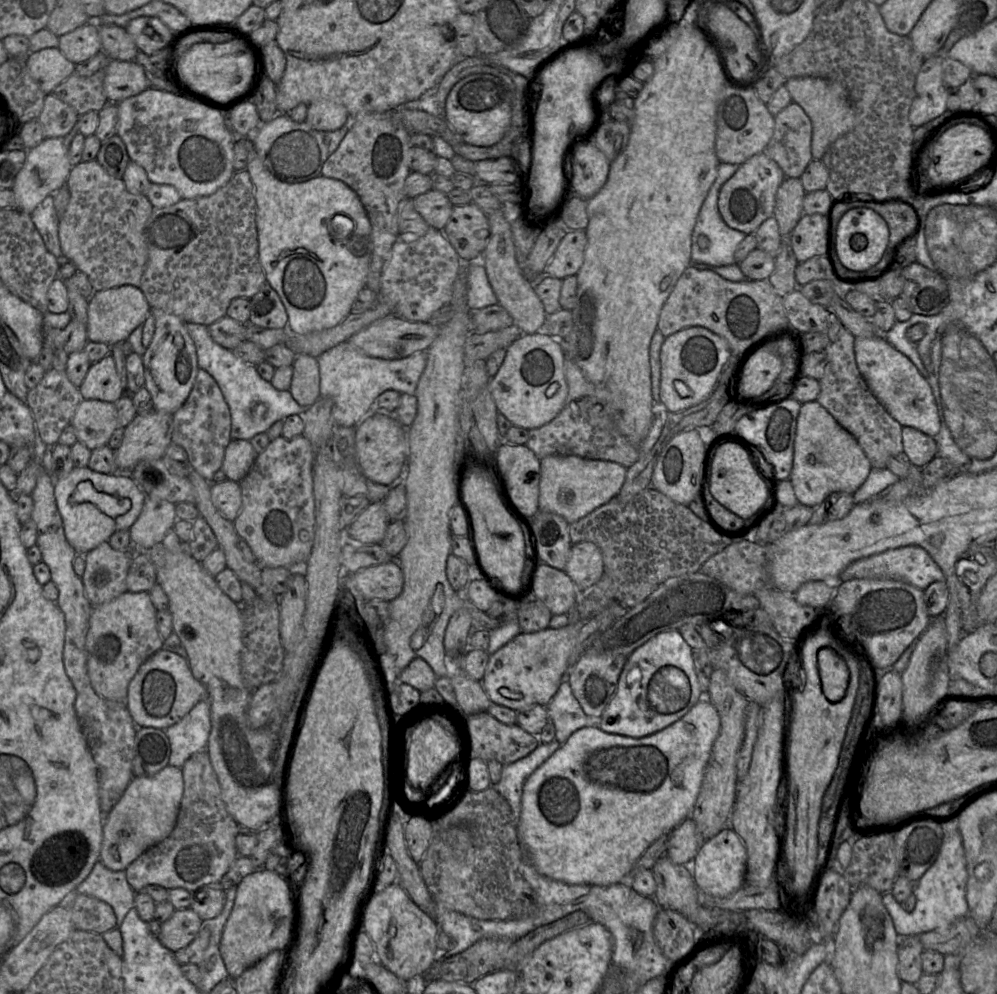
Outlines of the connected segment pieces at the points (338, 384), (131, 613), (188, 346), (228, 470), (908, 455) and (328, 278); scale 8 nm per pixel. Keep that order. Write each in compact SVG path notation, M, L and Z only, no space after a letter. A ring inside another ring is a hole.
M343 341L323 352L317 358L320 374L320 396L333 401L332 414L339 426L356 427L373 409L376 398L392 389L400 393L415 394L427 364L427 351L420 350L400 359L371 357L348 341Z
M129 592L121 594L112 601L95 606L90 616L86 636L87 669L90 683L100 697L127 704L128 686L140 666L164 647L156 622L157 610L148 592Z
M151 308L155 319L155 332L150 345L142 356L145 385L151 394L154 409L174 414L187 400L199 369L195 344L185 323L177 316L158 308Z
M231 440L225 449L222 469L228 480L241 482L248 474L258 453L249 440Z
M902 427L902 445L905 458L917 467L927 465L937 456L935 438L913 427Z
M259 157L251 160L247 168L243 171L248 171L251 181L254 186L254 196L256 200L256 226L258 233L258 255L259 261L265 271L266 281L280 296L287 314L288 327L287 329L294 334L308 334L315 331L320 331L332 328L340 323L347 315L351 313L352 305L357 298L359 292L366 287L367 275L369 273L371 256L372 256L372 242L371 231L372 226L368 214L363 206L357 193L352 190L346 183L341 180L325 177L323 175L317 176L305 182L287 183L277 179L273 176L267 168L263 165ZM335 215L348 215L352 220L352 234L347 242L339 243L334 237L334 230L330 227L331 218Z

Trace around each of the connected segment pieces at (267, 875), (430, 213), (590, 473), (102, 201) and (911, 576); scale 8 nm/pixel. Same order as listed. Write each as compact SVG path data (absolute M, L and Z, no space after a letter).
M265 868L257 870L242 879L232 912L224 926L220 954L229 977L237 978L270 952L281 950L289 936L291 903L283 877Z
M431 189L417 196L413 201L415 209L430 227L444 229L454 208L447 194Z
M549 455L541 458L538 509L557 514L571 524L616 496L624 483L626 469L615 462L578 456Z
M96 160L73 166L65 185L70 199L58 224L63 256L87 275L94 291L124 285L140 288L148 260L145 227L153 211L150 201L130 193L122 179L110 176Z
M915 545L890 549L879 554L858 559L841 572L838 580L840 582L846 582L852 579L881 578L900 580L923 591L933 582L945 581L945 576L941 568L930 554L924 548Z

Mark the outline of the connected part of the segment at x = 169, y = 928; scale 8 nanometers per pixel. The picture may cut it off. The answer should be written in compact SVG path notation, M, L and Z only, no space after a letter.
M191 909L175 910L173 915L161 924L158 940L171 952L189 945L196 937L204 921Z

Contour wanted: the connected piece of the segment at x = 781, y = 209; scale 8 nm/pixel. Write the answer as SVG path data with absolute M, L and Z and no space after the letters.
M786 177L776 194L774 217L779 225L780 236L791 235L804 214L803 200L806 195L800 178Z

